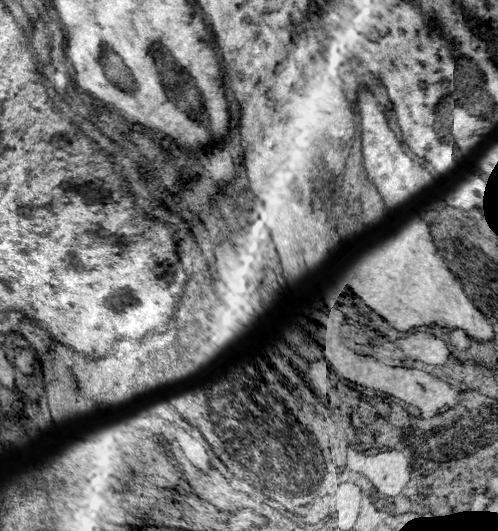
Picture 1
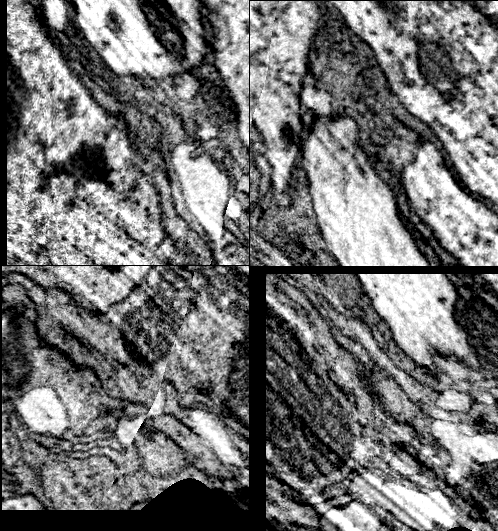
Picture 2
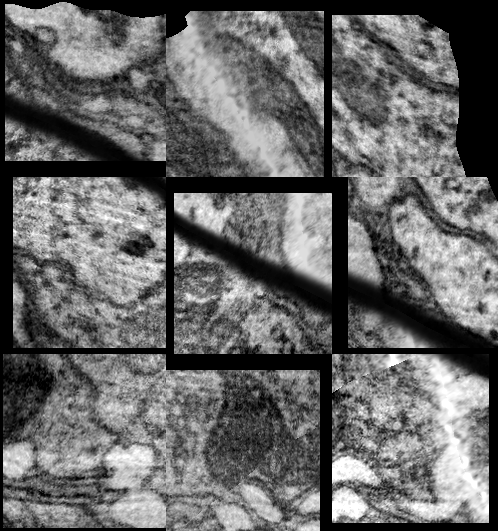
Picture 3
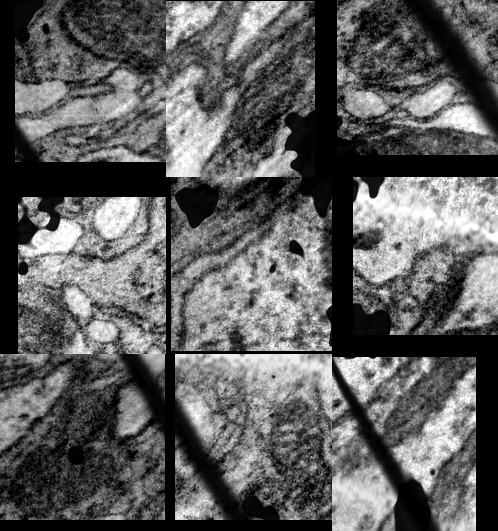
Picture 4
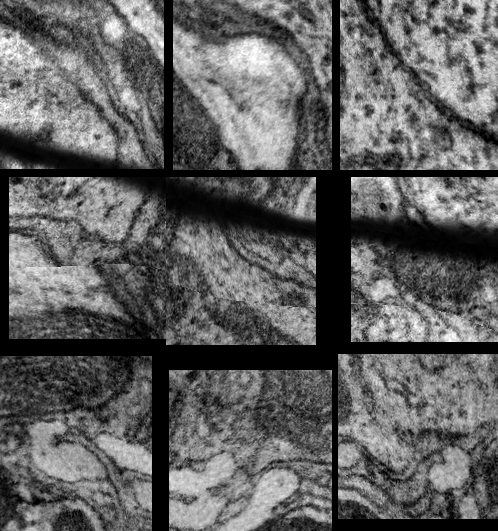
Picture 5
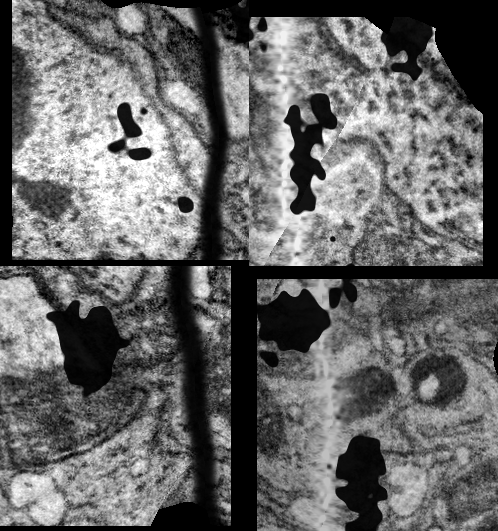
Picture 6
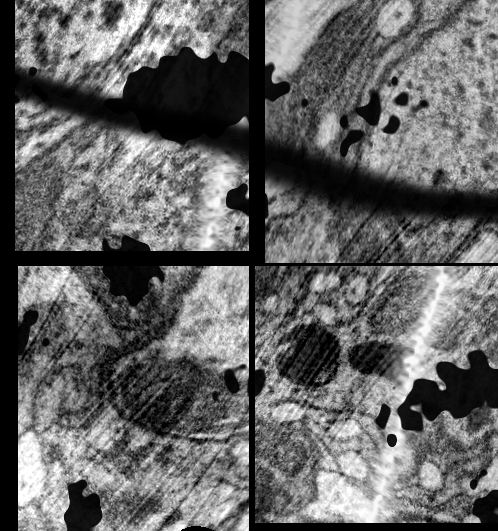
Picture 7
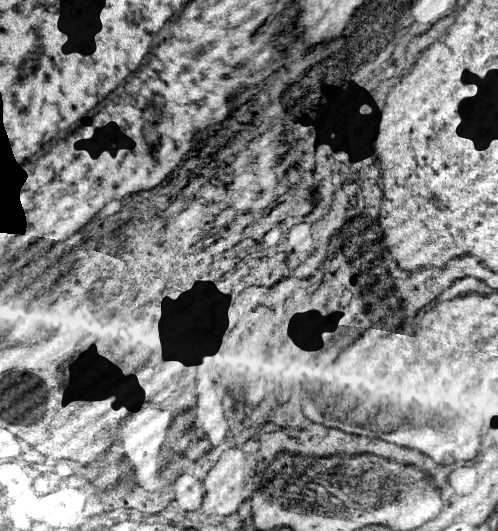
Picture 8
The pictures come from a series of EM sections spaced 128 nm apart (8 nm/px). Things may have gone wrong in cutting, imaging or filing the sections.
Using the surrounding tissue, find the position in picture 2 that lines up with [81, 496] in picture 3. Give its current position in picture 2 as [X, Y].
[94, 458]

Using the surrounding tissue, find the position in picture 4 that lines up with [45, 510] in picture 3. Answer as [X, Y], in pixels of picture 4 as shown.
[87, 114]

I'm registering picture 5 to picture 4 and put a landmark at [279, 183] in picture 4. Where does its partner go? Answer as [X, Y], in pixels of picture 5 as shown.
[43, 19]

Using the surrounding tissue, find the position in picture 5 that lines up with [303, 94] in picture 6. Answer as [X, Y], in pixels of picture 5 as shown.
[344, 83]

